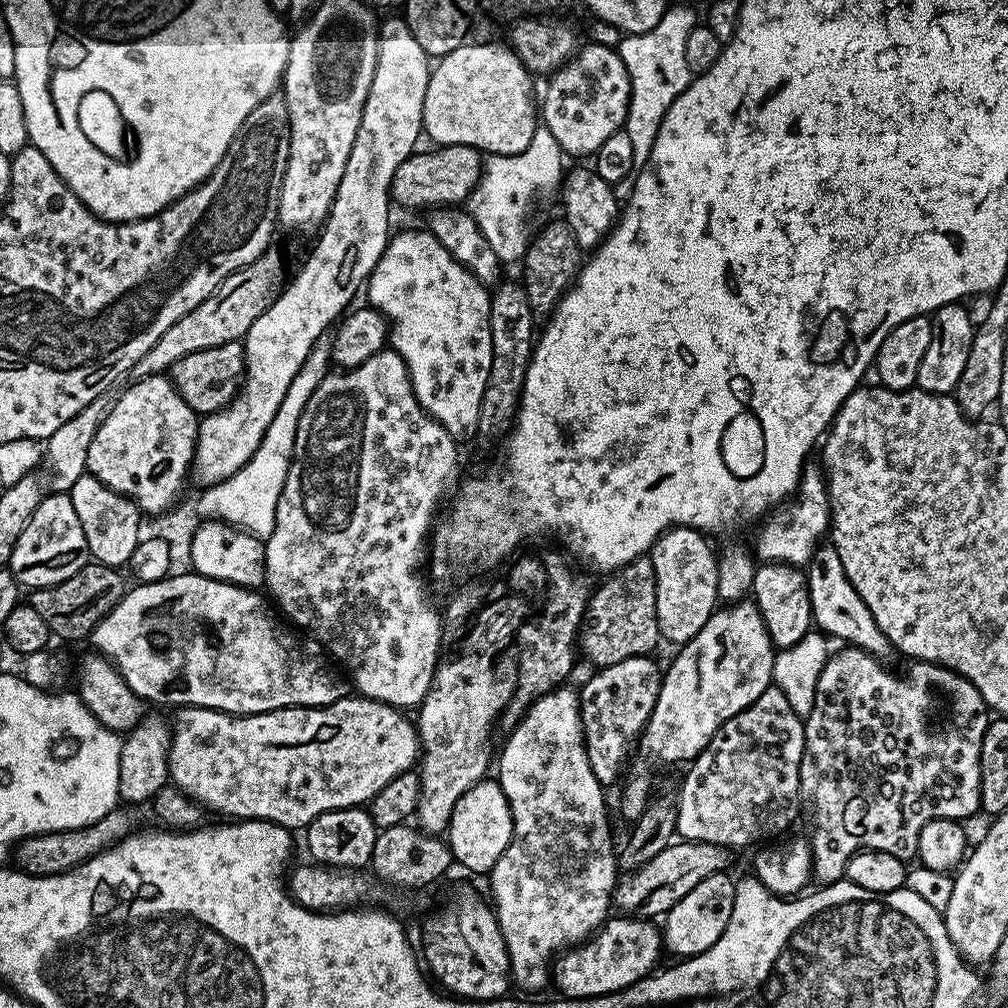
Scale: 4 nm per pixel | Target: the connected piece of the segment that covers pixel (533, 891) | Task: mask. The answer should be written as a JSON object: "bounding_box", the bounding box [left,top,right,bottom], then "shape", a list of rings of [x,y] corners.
{"bounding_box":[490,686,618,994],"shape":[[[557,686],[552,689],[551,692],[545,693],[544,696],[538,696],[534,703],[529,706],[528,711],[524,713],[523,716],[520,717],[518,723],[511,729],[512,732],[508,736],[508,741],[504,744],[504,749],[499,749],[498,752],[498,760],[500,756],[500,776],[498,775],[498,783],[502,791],[506,794],[506,798],[508,799],[508,805],[512,807],[512,837],[510,838],[510,842],[506,846],[506,850],[502,850],[502,858],[498,858],[498,862],[492,867],[490,873],[490,879],[492,879],[492,898],[490,896],[491,903],[494,905],[494,911],[496,914],[496,921],[498,922],[498,926],[502,930],[502,938],[506,942],[506,946],[508,947],[508,957],[510,958],[510,970],[512,971],[510,980],[513,985],[516,984],[521,988],[521,993],[524,994],[536,994],[532,992],[536,992],[539,988],[549,987],[550,984],[550,965],[553,963],[554,957],[557,954],[563,953],[565,950],[570,948],[575,948],[577,944],[582,944],[586,940],[591,940],[593,936],[599,932],[600,927],[604,924],[605,920],[609,919],[610,911],[608,912],[608,904],[613,903],[614,893],[616,890],[616,885],[618,883],[618,875],[616,876],[616,872],[618,873],[618,852],[614,847],[612,849],[612,830],[608,826],[608,804],[604,801],[604,792],[606,792],[605,785],[600,784],[598,782],[598,778],[594,778],[594,770],[590,770],[590,758],[586,758],[586,746],[584,745],[584,731],[582,730],[582,722],[580,721],[580,698],[579,695],[571,687],[568,686]]]}

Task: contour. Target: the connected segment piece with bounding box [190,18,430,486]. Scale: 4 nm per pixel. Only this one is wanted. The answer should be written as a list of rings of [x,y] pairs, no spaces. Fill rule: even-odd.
[[[403,18],[388,20],[385,24],[383,21],[379,25],[378,35],[380,45],[378,66],[374,66],[374,82],[370,82],[370,94],[366,94],[366,106],[362,106],[362,122],[358,122],[358,134],[354,134],[354,146],[350,146],[350,158],[346,158],[342,182],[338,182],[332,209],[315,237],[316,245],[305,258],[304,265],[297,270],[292,284],[283,285],[279,295],[269,303],[268,309],[244,335],[244,379],[239,392],[222,411],[209,412],[199,421],[190,476],[193,481],[196,479],[198,483],[204,484],[200,486],[221,484],[246,462],[250,462],[270,422],[274,422],[274,414],[278,414],[278,406],[282,406],[282,398],[286,398],[286,390],[290,390],[290,382],[294,382],[294,374],[298,374],[302,362],[306,360],[306,354],[310,354],[328,324],[333,325],[345,315],[346,309],[353,303],[351,300],[355,298],[356,291],[365,287],[368,275],[374,270],[378,258],[388,245],[388,204],[390,205],[394,170],[398,170],[398,166],[417,151],[419,144],[416,143],[422,140],[423,99],[430,73],[430,57],[422,50],[422,46],[418,46],[408,28],[408,21]]]

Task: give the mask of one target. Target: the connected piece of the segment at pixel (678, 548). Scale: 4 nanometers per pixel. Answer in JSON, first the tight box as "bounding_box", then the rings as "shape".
{"bounding_box":[650,528,720,646],"shape":[[[667,528],[652,543],[650,559],[656,579],[656,617],[658,630],[665,641],[682,646],[712,617],[718,607],[720,595],[720,569],[718,556],[708,545],[709,537],[696,528]]]}

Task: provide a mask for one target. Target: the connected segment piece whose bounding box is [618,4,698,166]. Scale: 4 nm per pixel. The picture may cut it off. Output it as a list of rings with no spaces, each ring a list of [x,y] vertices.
[[[676,4],[673,8],[671,5],[665,7],[658,26],[645,32],[625,35],[624,41],[618,44],[632,87],[632,105],[628,108],[628,120],[624,123],[623,131],[628,132],[630,142],[634,142],[634,162],[637,166],[648,160],[666,110],[670,110],[674,98],[678,98],[678,94],[682,94],[682,90],[686,90],[694,78],[686,64],[686,38],[696,25],[698,18],[694,9],[684,4]]]

